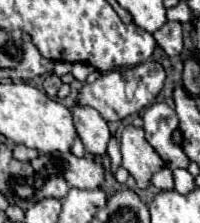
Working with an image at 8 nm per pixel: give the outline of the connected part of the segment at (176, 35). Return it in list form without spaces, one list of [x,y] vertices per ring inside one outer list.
[[[167,21],[161,29],[157,29],[153,33],[157,45],[169,55],[169,57],[177,57],[183,51],[183,29],[179,21]]]

